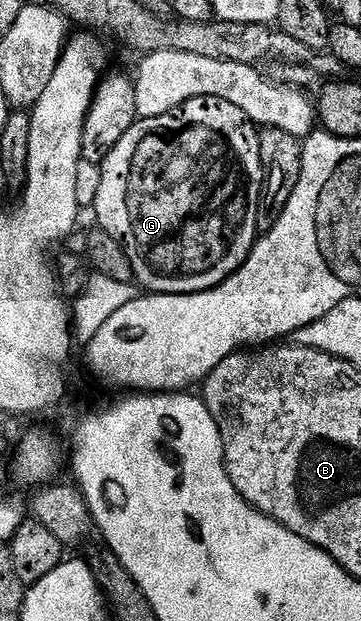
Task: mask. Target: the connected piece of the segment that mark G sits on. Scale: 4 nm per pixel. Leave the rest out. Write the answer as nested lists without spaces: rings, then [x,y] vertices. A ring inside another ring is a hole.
[[[193,97],[185,101],[177,109],[169,113],[161,113],[161,117],[139,119],[113,145],[113,153],[101,165],[101,185],[97,188],[97,201],[93,214],[99,218],[98,226],[109,233],[123,246],[131,262],[138,286],[157,295],[192,295],[198,291],[208,291],[221,285],[249,257],[255,248],[255,240],[259,226],[257,225],[257,205],[259,194],[263,188],[263,162],[261,161],[260,128],[251,122],[250,117],[241,113],[237,105],[229,101],[221,101],[221,97]]]

